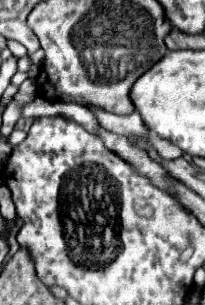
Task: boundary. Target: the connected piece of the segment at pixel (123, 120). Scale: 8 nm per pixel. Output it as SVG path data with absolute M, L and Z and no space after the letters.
M88 106L88 110L94 112L98 124L110 132L116 132L116 134L148 134L148 130L144 130L144 122L140 118L138 112L132 112L128 116L116 116L116 114L110 114L102 108L96 108L96 106Z

